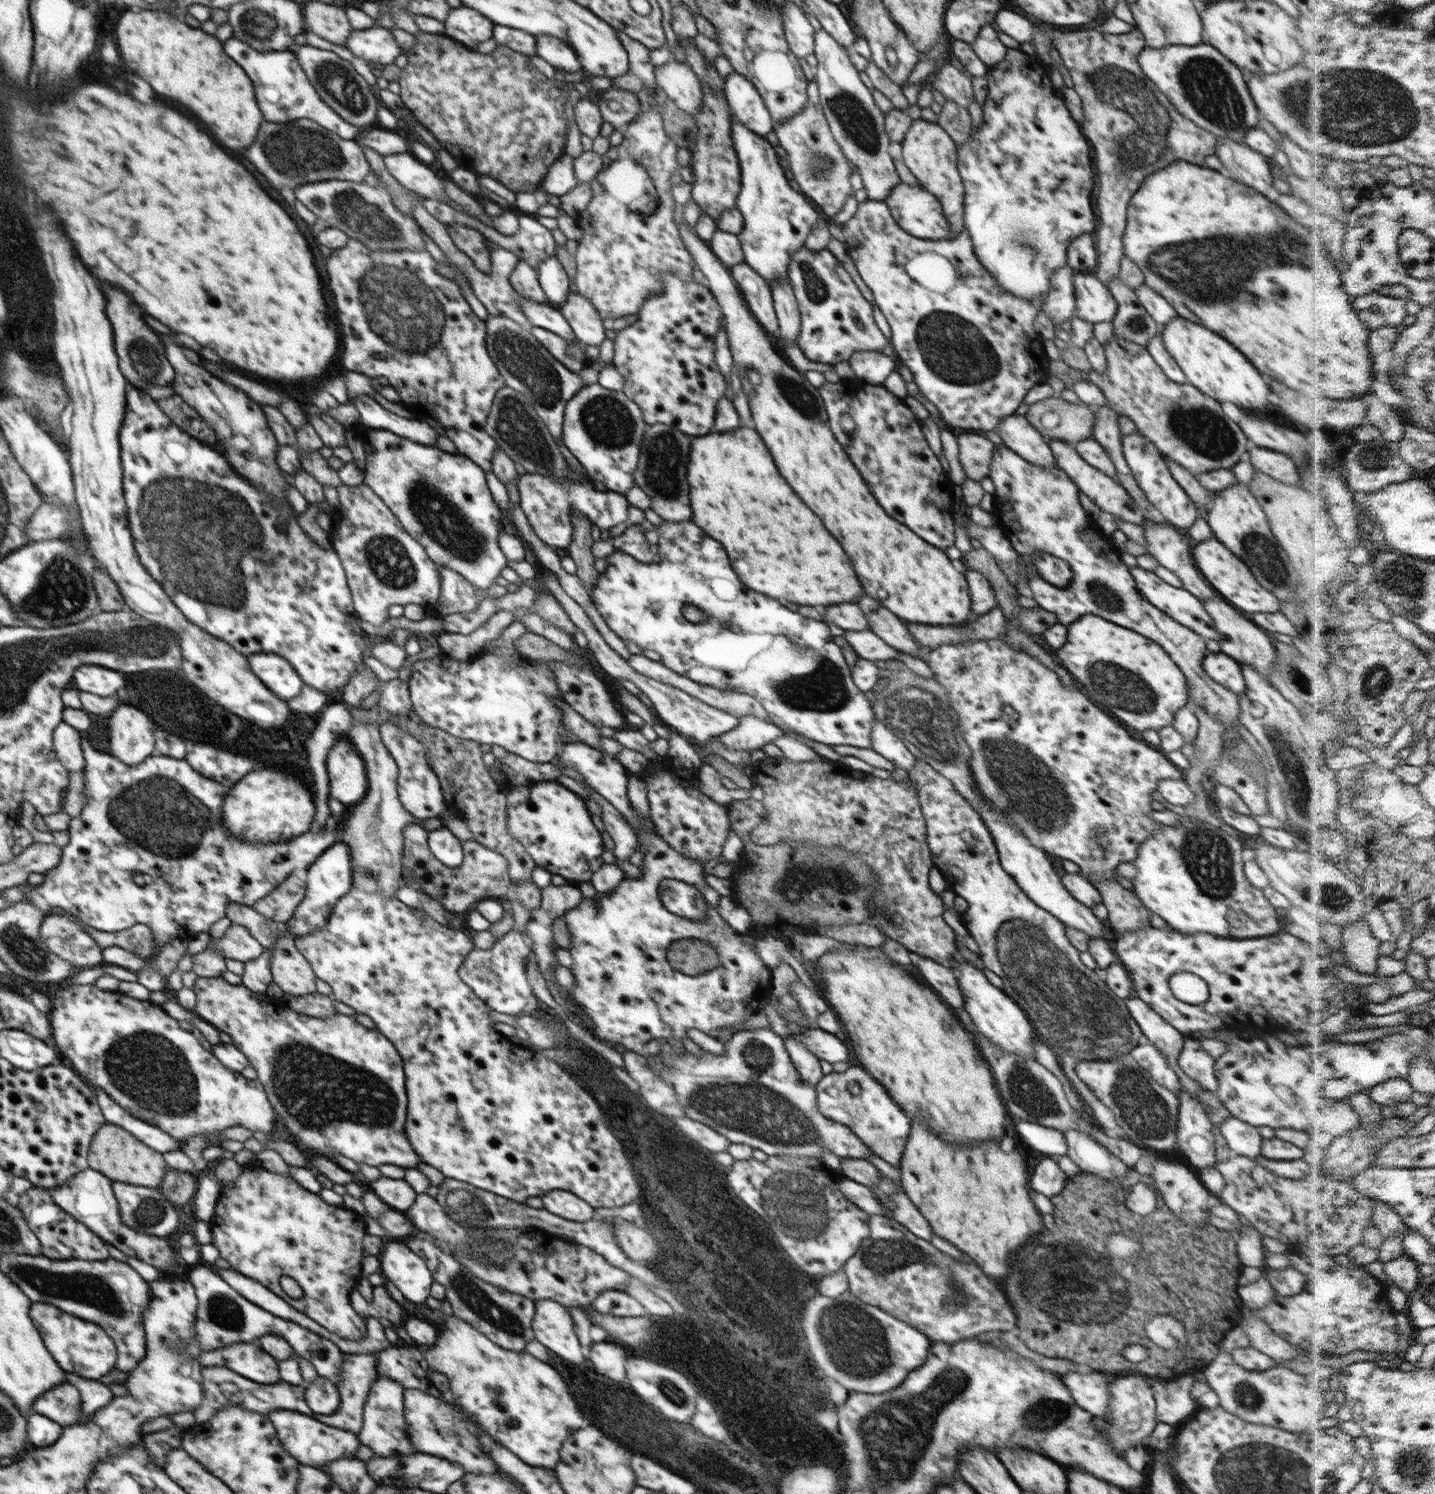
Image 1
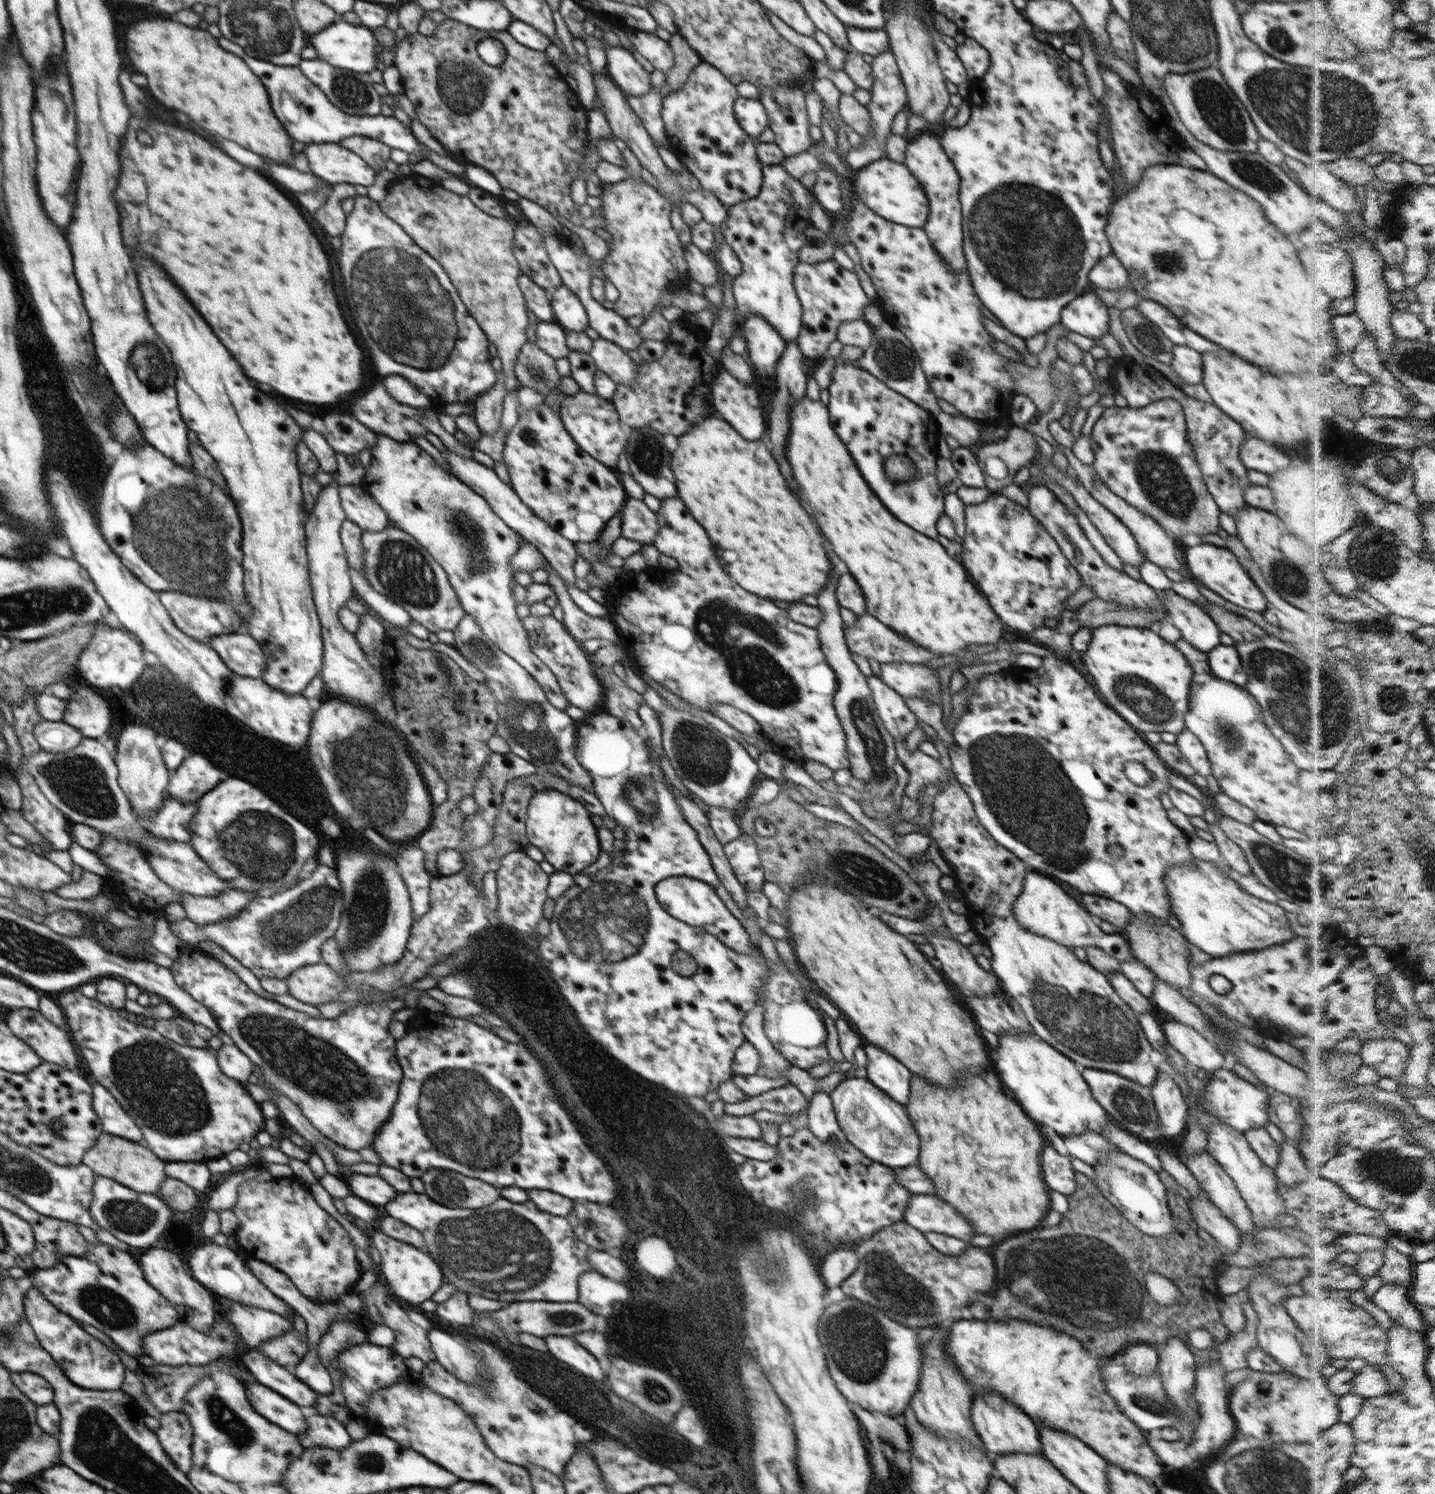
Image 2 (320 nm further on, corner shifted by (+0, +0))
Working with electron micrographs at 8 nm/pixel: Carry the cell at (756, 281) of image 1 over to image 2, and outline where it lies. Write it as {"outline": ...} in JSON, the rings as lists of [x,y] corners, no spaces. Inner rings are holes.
{"outline":[[[748,315],[742,327],[750,362],[756,374],[759,374],[760,378],[774,378],[787,342],[762,317]]]}

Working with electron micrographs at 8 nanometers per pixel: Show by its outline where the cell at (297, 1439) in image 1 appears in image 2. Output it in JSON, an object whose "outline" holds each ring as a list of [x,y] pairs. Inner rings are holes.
{"outline":[[[255,1380],[250,1384],[245,1383],[245,1393],[252,1408],[258,1414],[266,1417],[266,1420],[278,1424],[280,1428],[294,1432],[294,1434],[306,1430],[306,1420],[304,1420],[304,1414],[300,1412],[300,1408],[296,1404],[288,1402],[286,1398],[282,1398],[280,1394],[276,1394],[274,1390],[264,1388]]]}

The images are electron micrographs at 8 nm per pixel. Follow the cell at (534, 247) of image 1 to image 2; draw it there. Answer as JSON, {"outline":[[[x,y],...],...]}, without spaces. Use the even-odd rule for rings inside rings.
{"outline":[[[532,223],[518,224],[513,236],[513,253],[521,272],[551,292],[561,285],[561,276],[551,263],[543,235]]]}

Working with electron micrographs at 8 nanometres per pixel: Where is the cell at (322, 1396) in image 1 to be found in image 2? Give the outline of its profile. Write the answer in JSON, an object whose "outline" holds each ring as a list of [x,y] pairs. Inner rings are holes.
{"outline":[[[312,1346],[309,1353],[294,1368],[294,1374],[304,1384],[308,1384],[314,1392],[320,1392],[320,1394],[330,1394],[332,1392],[333,1378],[328,1374],[328,1369],[321,1363],[318,1353]]]}

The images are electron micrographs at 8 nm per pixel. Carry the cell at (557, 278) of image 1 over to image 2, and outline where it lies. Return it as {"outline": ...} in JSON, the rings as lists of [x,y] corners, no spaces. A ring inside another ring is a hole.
{"outline":[[[561,284],[549,292],[554,321],[570,332],[585,332],[588,325],[586,309],[567,286]]]}

